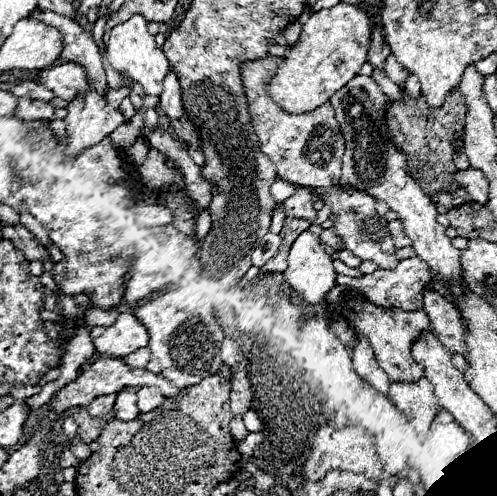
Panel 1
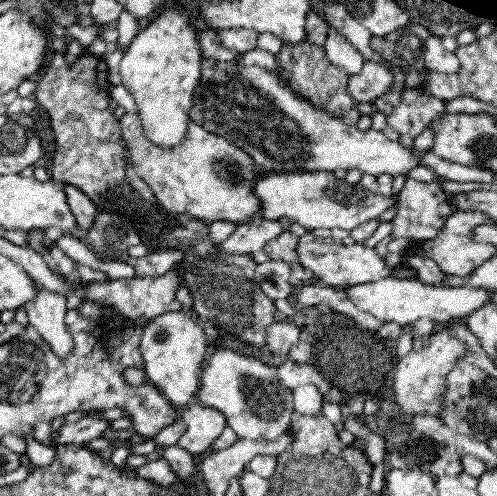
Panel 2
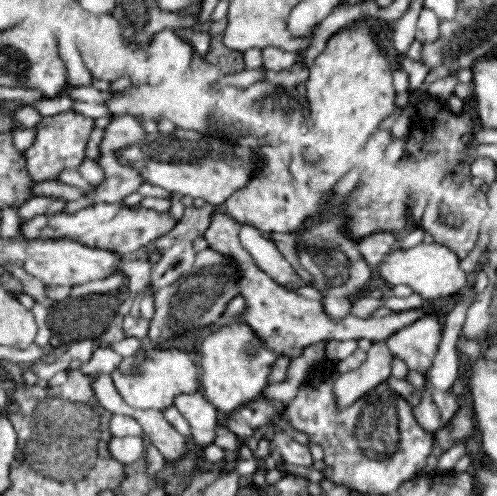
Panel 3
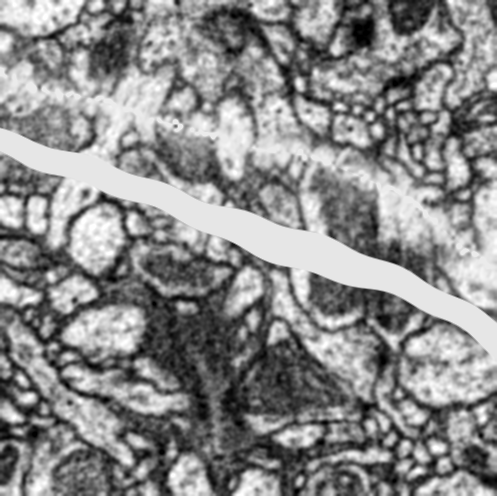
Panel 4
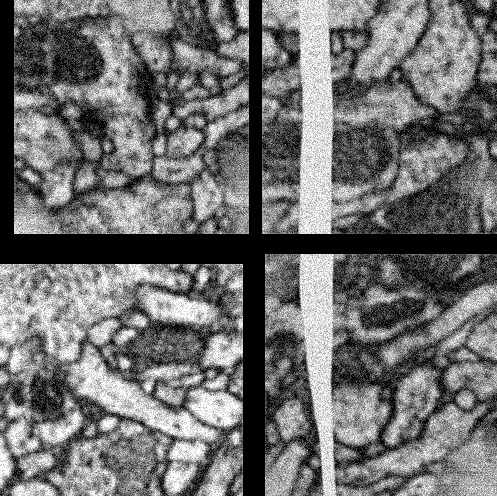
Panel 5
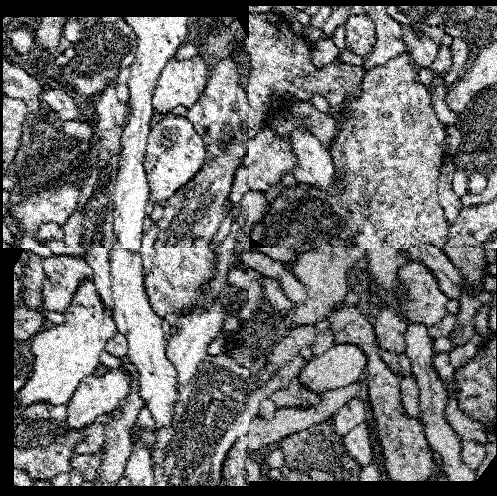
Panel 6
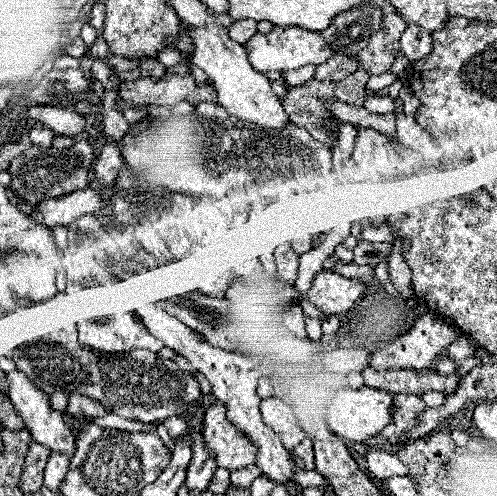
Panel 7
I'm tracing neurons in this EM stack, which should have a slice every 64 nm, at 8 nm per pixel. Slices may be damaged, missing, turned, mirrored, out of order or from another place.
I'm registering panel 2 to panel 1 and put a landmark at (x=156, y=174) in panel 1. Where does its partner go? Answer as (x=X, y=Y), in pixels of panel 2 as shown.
(x=115, y=291)

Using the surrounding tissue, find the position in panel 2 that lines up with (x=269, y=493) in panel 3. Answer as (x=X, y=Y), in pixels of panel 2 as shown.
(x=104, y=476)

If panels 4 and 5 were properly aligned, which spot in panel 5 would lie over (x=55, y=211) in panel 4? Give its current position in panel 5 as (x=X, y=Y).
(x=191, y=435)

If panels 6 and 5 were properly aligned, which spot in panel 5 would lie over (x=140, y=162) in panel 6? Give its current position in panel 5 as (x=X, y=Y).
(x=472, y=315)

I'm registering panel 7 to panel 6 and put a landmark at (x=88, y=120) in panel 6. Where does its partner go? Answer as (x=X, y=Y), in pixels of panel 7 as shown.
(x=99, y=216)

